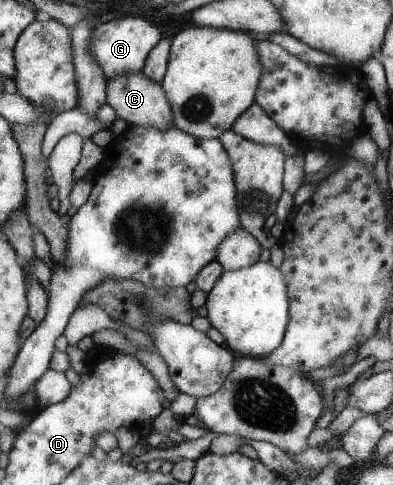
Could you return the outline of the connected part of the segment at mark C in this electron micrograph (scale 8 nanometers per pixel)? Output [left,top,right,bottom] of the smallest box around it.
[105,69,172,128]

